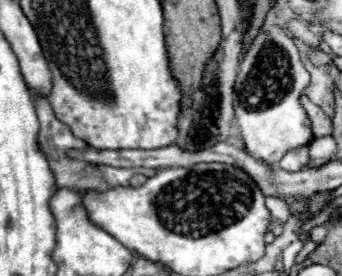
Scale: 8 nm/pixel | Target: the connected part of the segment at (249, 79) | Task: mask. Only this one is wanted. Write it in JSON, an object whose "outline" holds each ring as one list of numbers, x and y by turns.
{"outline":[[272,25,270,29,260,29,260,33,254,37,246,53,242,55,240,61,240,73,236,79,234,87,234,111,236,111,236,133,244,141,246,151,254,157,260,159,266,165,278,163,290,149,308,145,314,135,312,135,312,123,302,107,300,99,306,95,306,89,310,85,310,75,300,59,298,47,292,37,288,37,278,25]]}

